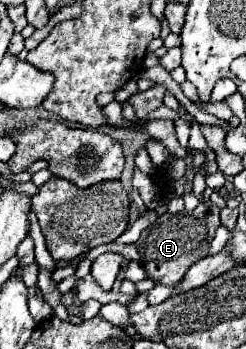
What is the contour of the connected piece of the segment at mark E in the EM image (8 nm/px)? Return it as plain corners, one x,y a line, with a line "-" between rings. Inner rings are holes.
210,201
200,203
194,211
184,210
180,213
168,211
160,215
158,221
144,229
140,239
136,241
136,249
142,255
142,267
146,269
148,277
158,281
160,285
176,285
186,275
190,265
208,253
210,241
220,225
220,209

